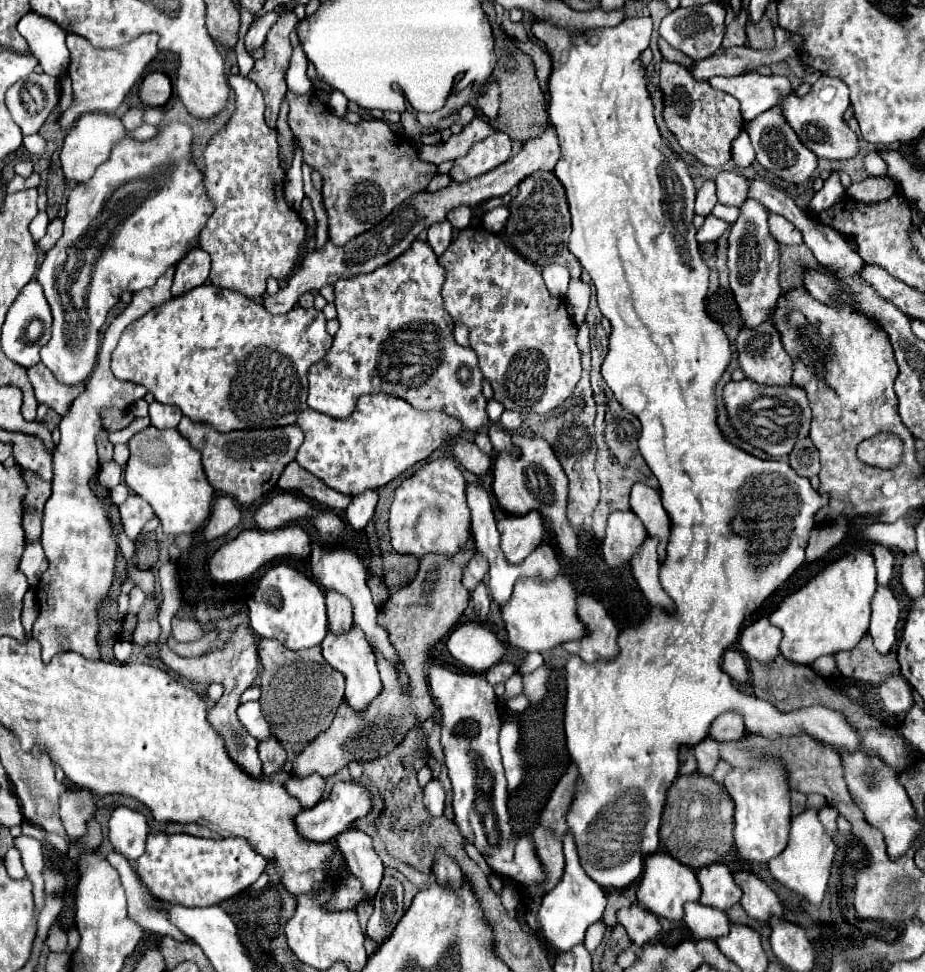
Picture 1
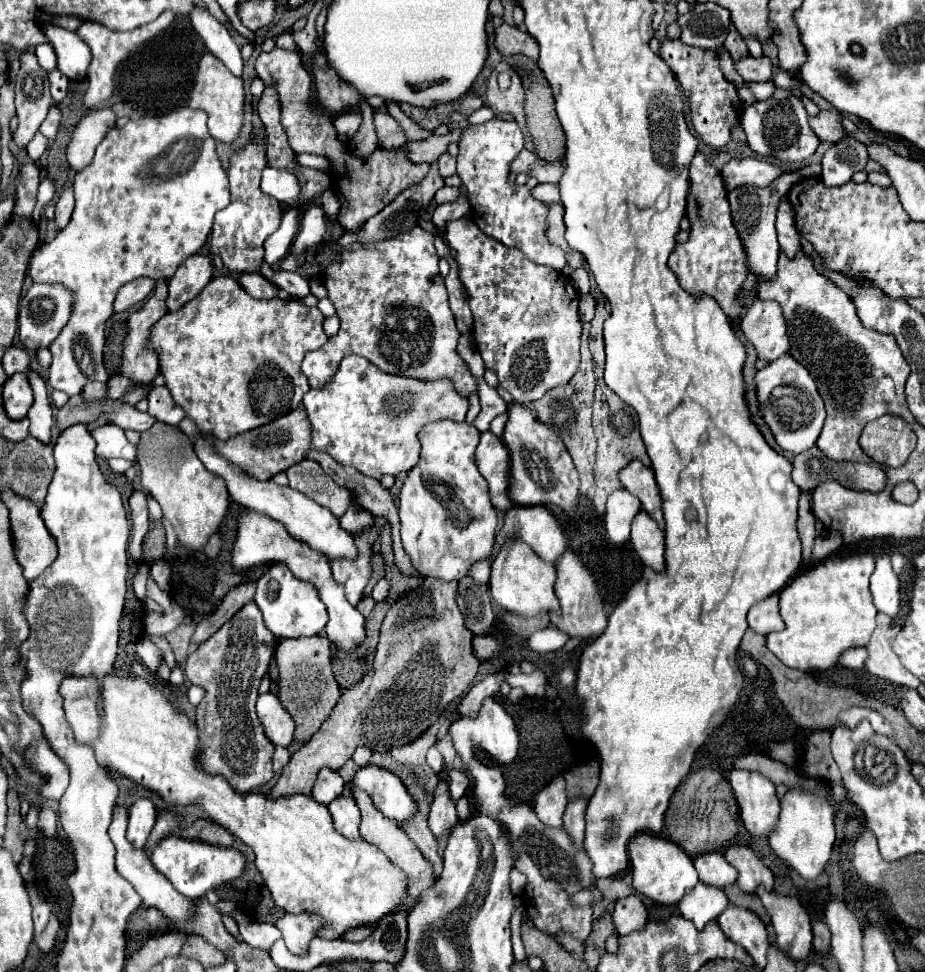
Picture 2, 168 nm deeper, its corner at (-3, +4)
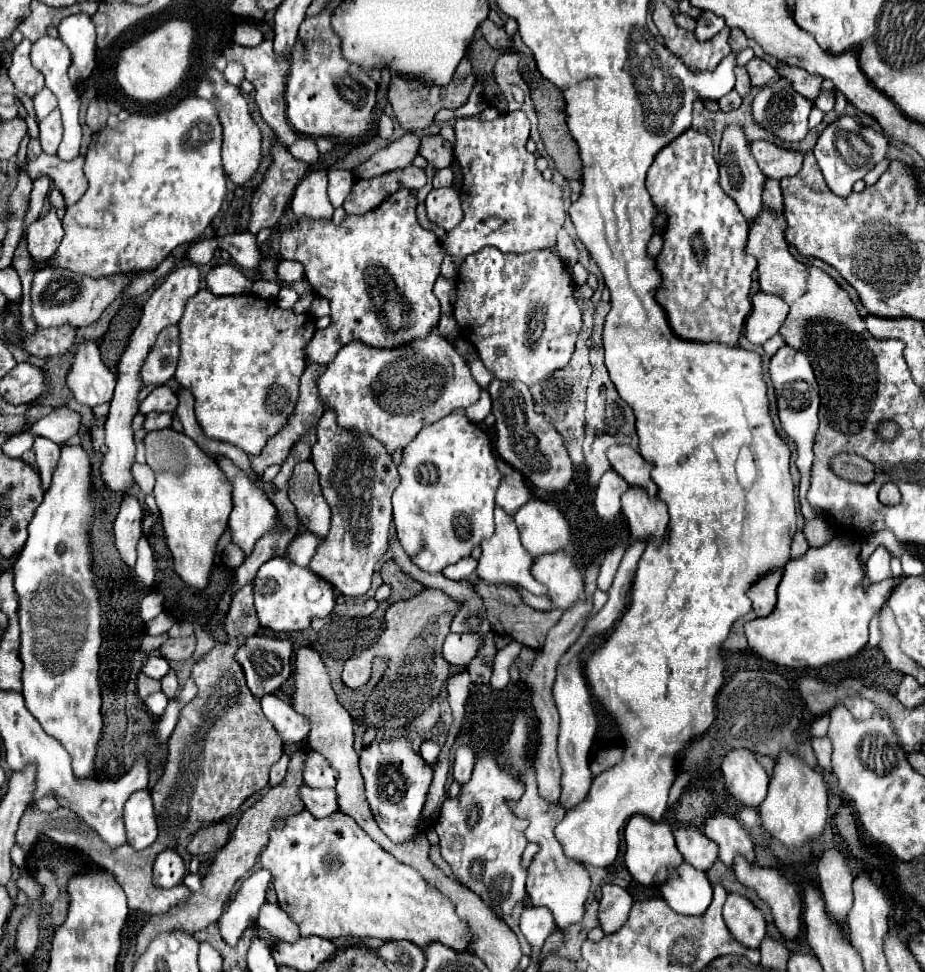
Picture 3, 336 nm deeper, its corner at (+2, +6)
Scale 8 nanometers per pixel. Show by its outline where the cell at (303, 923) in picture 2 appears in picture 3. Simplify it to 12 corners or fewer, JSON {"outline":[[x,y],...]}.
{"outline":[[277,904],[259,908],[257,924],[277,940],[297,942],[297,924]]}

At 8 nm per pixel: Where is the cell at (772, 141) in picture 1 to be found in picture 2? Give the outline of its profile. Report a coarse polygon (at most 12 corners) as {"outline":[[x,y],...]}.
{"outline":[[794,94],[746,106],[750,148],[804,164],[820,144]]}

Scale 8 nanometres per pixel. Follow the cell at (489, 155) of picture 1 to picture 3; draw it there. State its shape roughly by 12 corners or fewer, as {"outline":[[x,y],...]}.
{"outline":[[521,110],[457,120],[463,260],[555,248],[563,188],[525,148]]}

